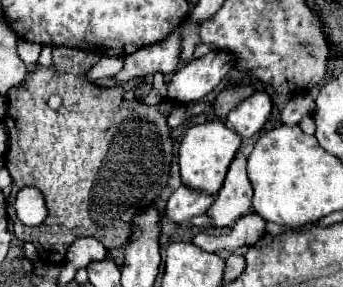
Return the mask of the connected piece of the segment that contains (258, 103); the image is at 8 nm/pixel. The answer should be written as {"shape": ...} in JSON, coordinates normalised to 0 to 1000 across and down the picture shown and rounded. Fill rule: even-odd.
{"shape":[[[743,321],[738,334],[714,341],[685,383],[668,390],[662,432],[708,481],[738,481],[784,418],[790,376],[790,334],[778,321]]]}

